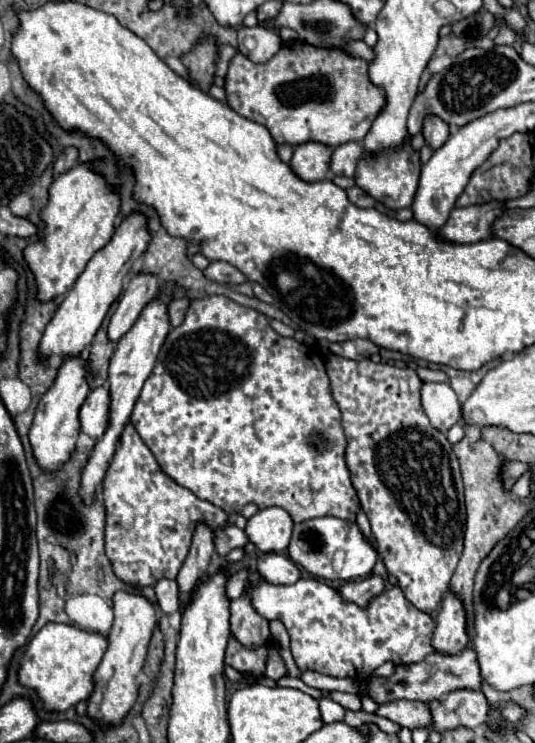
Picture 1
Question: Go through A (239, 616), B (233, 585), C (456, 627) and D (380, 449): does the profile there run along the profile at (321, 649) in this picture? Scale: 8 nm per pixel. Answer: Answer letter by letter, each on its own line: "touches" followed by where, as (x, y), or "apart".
A: touches (254, 608)
B: touches (244, 584)
C: touches (432, 632)
D: touches (412, 602)

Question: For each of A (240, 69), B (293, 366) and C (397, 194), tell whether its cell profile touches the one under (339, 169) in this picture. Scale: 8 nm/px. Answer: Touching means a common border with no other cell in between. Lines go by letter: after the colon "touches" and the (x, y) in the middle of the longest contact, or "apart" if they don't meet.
A: touches (346, 142)
B: apart
C: touches (356, 165)

